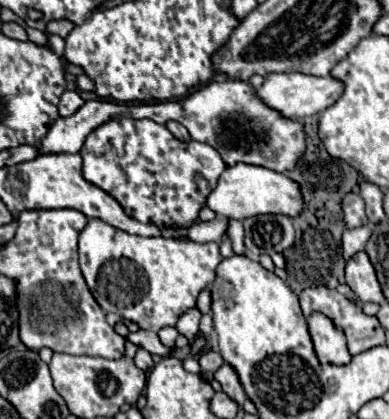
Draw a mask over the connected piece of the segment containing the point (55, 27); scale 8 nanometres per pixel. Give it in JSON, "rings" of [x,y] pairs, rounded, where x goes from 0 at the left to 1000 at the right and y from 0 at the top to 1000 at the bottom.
{"rings":[[[154,45],[154,50],[129,50],[123,60],[118,60],[118,74],[123,79],[144,79],[144,84],[154,84],[159,93],[185,74],[185,50],[175,50],[175,45]]]}

